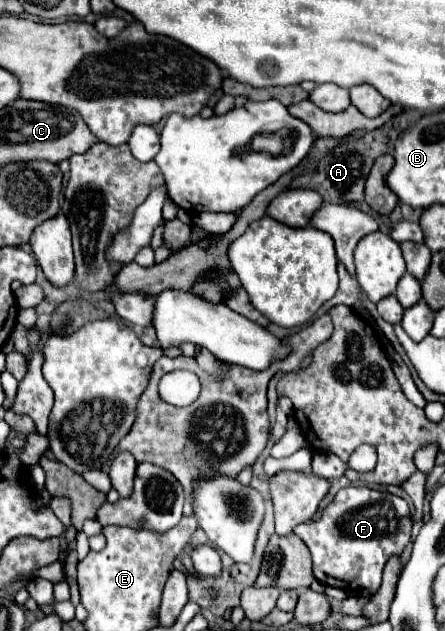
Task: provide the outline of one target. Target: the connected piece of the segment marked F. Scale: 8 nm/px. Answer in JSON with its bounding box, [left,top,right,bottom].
[294,487,412,595]

